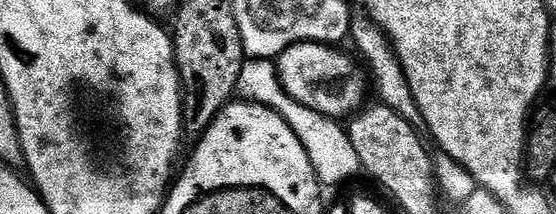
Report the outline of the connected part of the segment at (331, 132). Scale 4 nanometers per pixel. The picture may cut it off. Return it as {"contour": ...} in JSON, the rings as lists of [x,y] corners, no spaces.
{"contour":[[[254,59],[240,71],[237,92],[243,98],[249,99],[257,104],[266,105],[269,109],[275,109],[283,119],[292,127],[292,131],[300,139],[304,151],[308,151],[308,159],[316,171],[319,182],[326,185],[342,185],[349,177],[360,173],[356,147],[352,147],[352,139],[345,128],[342,129],[337,120],[325,117],[323,113],[312,111],[296,99],[292,99],[282,90],[277,76],[262,77],[266,73],[267,62],[262,59]]]}

